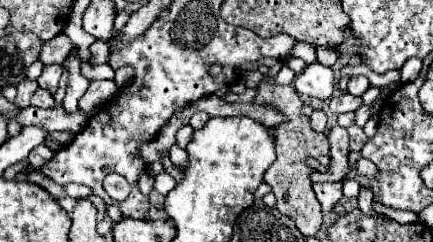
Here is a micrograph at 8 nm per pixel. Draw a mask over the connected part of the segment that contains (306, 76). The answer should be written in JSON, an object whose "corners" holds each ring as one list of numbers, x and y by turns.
{"corners":[[311,63,295,79,295,89,305,97,329,99,333,95,333,71,321,63]]}

